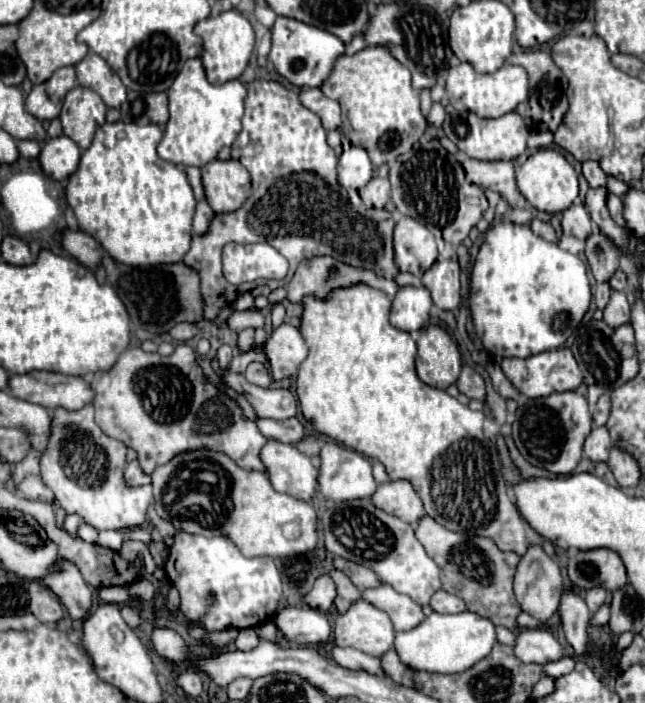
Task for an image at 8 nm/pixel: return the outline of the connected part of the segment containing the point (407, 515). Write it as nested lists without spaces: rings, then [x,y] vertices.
[[[392,480],[380,484],[380,490],[376,490],[372,496],[372,502],[374,506],[380,506],[380,510],[398,516],[408,524],[418,524],[426,516],[424,504],[408,480]]]

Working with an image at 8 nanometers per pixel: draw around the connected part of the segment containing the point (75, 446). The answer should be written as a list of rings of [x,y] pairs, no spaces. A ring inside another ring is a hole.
[[[88,404],[78,412],[56,410],[52,420],[52,438],[48,442],[48,450],[40,460],[42,480],[54,492],[56,502],[66,510],[66,514],[80,514],[90,526],[96,530],[120,530],[120,528],[134,528],[142,526],[146,520],[148,502],[154,502],[151,484],[140,488],[126,488],[124,486],[124,472],[126,466],[126,446],[114,438],[108,438],[100,426],[94,422],[94,406]]]

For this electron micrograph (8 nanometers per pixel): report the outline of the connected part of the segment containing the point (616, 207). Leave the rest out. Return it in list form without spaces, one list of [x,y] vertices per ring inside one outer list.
[[[610,194],[610,196],[608,196],[608,210],[610,210],[610,214],[612,214],[612,220],[614,220],[618,226],[624,228],[624,226],[626,226],[626,220],[624,220],[624,216],[622,216],[622,208],[624,208],[622,198]]]

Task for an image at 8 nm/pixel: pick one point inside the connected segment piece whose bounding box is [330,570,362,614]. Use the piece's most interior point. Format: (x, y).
(347, 593)

